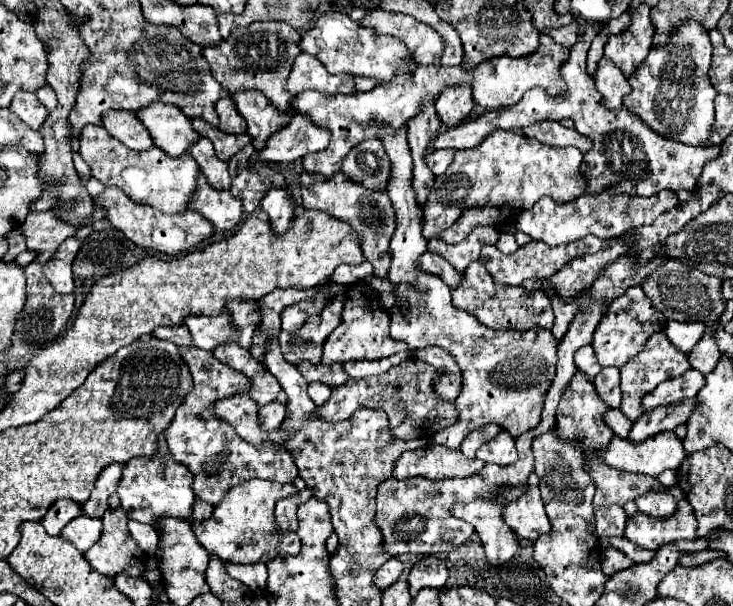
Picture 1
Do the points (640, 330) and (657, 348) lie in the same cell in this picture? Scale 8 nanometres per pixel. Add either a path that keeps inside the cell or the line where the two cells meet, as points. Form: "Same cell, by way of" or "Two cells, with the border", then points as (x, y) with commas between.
Two cells, with the border (619, 368), (626, 366), (626, 363), (629, 363), (636, 355), (641, 354), (653, 334), (658, 334), (658, 331), (664, 330)

